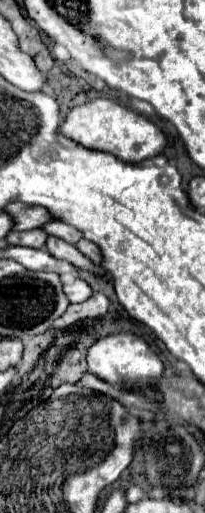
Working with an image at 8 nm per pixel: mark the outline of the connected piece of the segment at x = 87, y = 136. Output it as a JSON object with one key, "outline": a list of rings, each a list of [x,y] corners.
{"outline":[[[96,98],[82,106],[72,108],[60,128],[62,128],[60,132],[64,136],[76,140],[78,144],[92,148],[92,150],[110,152],[126,162],[138,162],[140,158],[142,160],[154,158],[154,156],[162,154],[166,148],[166,136],[154,122],[150,122],[146,116],[136,114],[134,110],[118,104],[112,98]]]}

